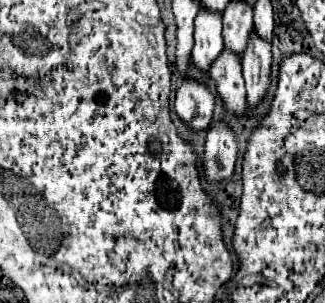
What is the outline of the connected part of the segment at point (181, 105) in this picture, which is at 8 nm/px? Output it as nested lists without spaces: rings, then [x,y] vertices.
[[[187,76],[187,80],[181,80],[175,96],[175,112],[193,130],[205,130],[209,126],[213,116],[213,104],[215,98],[205,84],[193,80],[191,76]]]

